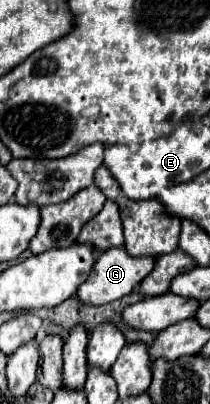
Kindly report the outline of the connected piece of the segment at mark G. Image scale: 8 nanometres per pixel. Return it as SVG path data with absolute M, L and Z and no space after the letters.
M124 247L108 249L98 257L88 279L78 287L76 297L84 305L104 305L104 303L122 299L146 277L146 273L148 273L148 269L152 269L152 265L154 265L152 257L128 257L128 253L124 253Z

